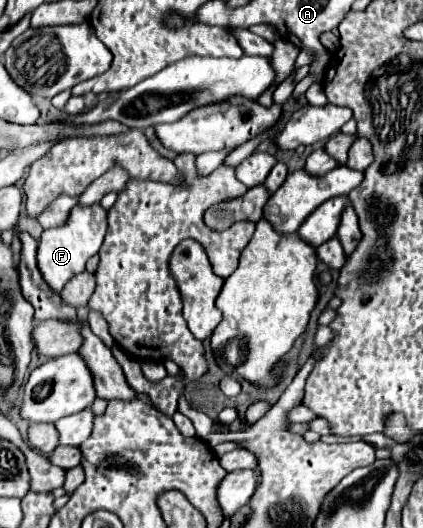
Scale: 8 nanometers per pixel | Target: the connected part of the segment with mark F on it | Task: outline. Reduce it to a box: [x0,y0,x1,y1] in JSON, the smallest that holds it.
[37,203,107,293]

